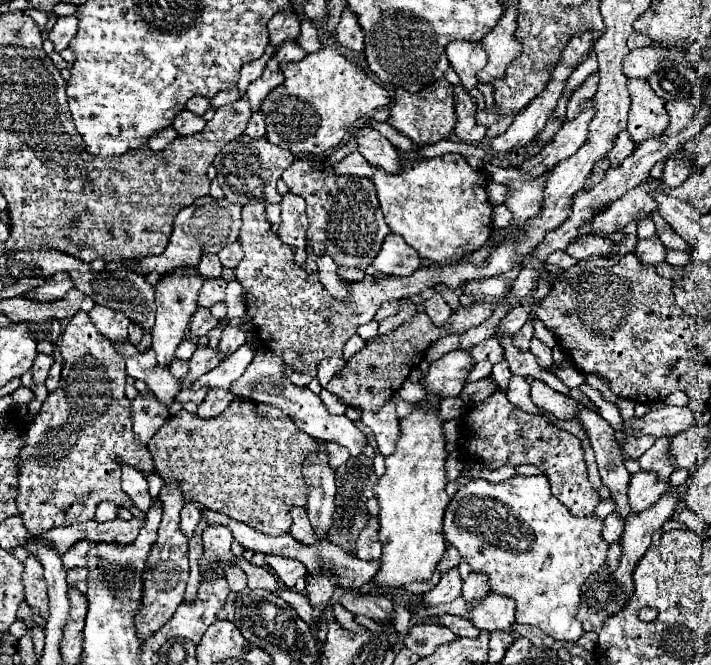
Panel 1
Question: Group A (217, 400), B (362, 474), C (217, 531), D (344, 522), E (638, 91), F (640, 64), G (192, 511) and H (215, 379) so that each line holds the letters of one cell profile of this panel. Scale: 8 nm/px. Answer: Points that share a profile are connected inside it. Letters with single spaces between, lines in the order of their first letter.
A
B D
C
E
F
G
H

